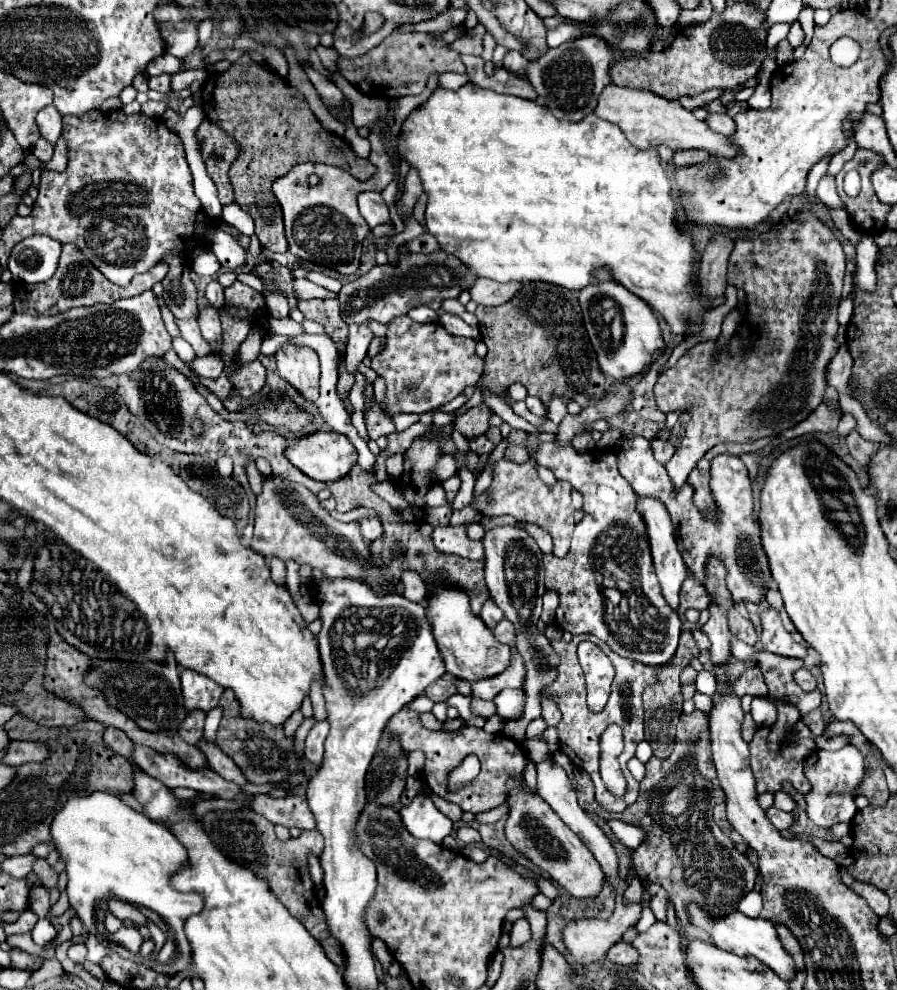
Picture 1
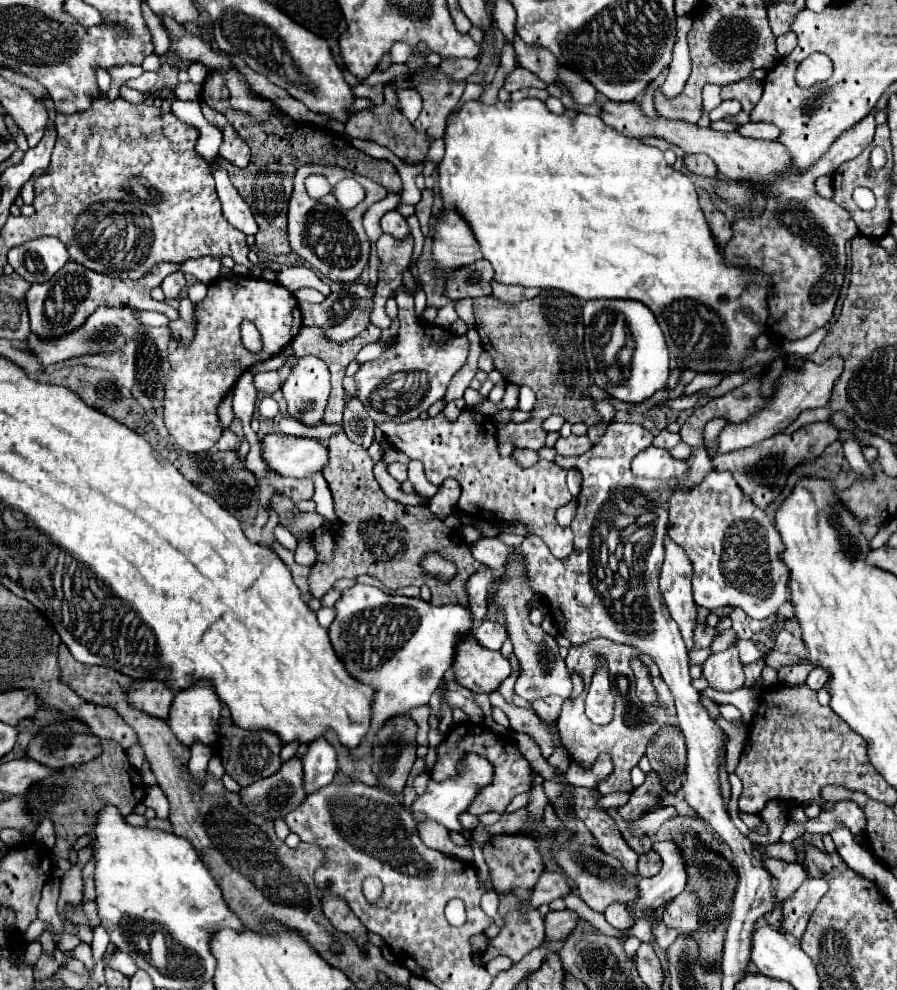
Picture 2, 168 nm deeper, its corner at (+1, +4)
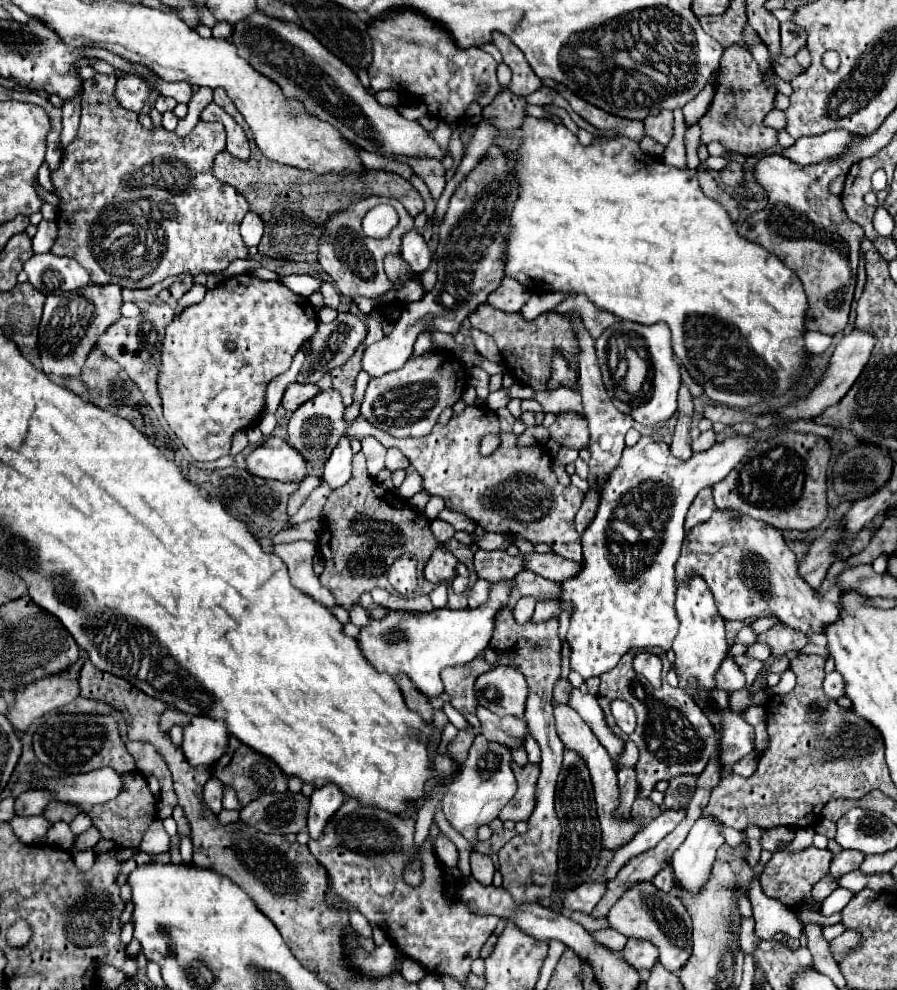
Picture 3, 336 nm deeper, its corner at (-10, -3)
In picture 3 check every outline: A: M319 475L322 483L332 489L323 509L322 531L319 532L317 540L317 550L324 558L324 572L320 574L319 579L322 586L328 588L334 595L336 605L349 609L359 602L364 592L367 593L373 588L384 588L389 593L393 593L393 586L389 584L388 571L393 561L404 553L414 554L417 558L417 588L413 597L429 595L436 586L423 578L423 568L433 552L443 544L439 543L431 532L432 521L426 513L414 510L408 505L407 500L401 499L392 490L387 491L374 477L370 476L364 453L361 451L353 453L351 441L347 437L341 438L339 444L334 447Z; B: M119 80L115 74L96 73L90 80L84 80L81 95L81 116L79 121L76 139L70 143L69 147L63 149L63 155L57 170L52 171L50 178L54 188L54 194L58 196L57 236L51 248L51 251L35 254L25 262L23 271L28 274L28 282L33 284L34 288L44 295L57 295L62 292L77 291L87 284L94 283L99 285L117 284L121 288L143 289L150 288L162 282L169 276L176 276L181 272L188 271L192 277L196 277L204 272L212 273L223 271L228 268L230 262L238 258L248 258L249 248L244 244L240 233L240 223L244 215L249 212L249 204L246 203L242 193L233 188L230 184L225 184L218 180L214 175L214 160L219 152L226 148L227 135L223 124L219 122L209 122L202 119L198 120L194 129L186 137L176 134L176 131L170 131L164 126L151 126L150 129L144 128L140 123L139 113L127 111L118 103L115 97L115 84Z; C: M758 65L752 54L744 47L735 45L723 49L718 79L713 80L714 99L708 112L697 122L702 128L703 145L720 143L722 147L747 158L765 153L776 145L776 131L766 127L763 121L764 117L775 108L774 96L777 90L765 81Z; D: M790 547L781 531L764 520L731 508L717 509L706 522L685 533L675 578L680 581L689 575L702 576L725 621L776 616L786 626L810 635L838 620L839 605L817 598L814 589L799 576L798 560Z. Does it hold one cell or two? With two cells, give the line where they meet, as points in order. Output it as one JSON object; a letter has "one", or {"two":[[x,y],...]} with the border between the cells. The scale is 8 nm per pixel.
{"A":{"two":[[353,453],[350,476],[342,485],[332,489]]},"B":{"two":[[51,252],[75,259],[86,270],[91,282]]},"C":"one","D":"one"}

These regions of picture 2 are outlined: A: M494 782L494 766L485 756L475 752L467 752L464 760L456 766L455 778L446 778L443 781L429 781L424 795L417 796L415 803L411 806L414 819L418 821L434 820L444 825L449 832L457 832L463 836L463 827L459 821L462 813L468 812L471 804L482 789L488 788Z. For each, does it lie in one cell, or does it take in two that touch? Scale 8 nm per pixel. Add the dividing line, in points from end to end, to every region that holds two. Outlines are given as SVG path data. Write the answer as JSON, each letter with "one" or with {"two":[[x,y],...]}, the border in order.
{"A":"one"}

